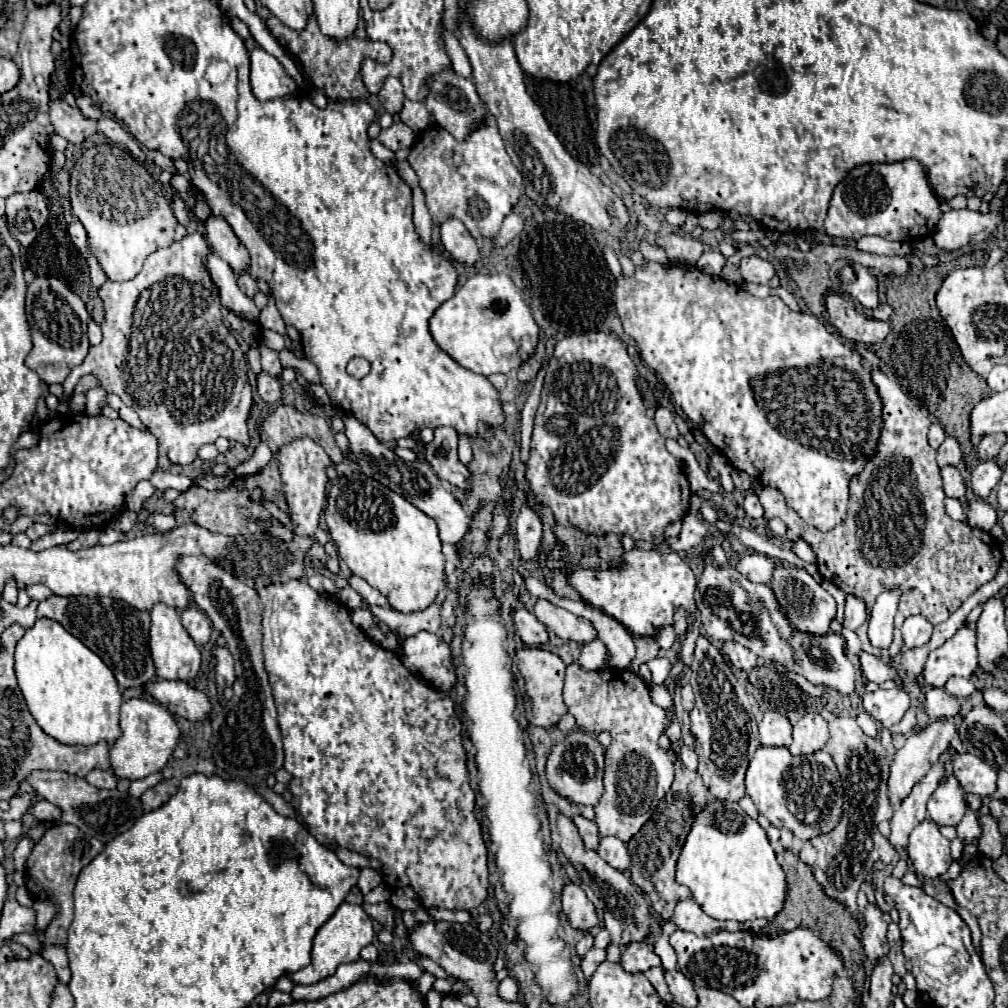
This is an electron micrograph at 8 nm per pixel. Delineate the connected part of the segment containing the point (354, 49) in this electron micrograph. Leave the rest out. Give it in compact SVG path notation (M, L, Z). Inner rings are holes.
M314 14L308 18L308 24L306 24L304 30L290 30L290 28L282 26L280 20L276 20L276 18L270 20L270 16L266 20L266 26L268 26L268 30L272 26L272 30L270 30L272 36L280 42L280 46L298 64L302 64L302 70L310 78L310 82L316 88L320 88L330 100L358 100L358 98L364 100L364 98L368 98L368 90L364 88L362 78L360 78L360 62L364 58L372 58L372 60L378 60L378 62L386 64L386 62L390 62L390 56L392 56L390 46L384 44L384 42L362 40L362 38L356 38L356 36L350 36L350 38L344 38L344 40L324 36L318 28L318 22L316 22Z

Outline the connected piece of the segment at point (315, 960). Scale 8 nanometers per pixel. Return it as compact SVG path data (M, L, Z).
M344 902L334 912L334 916L316 932L314 946L312 946L312 964L308 964L306 968L300 968L298 972L290 974L290 978L296 984L314 984L314 982L320 982L326 976L332 976L340 964L348 964L348 962L360 960L360 950L364 946L372 944L372 940L374 940L374 928L372 928L370 916L360 906Z

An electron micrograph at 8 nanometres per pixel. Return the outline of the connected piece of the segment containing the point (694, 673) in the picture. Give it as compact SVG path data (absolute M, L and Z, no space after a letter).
M704 638L696 640L694 662L690 666L690 686L696 696L694 710L690 712L692 734L696 738L698 772L716 800L738 802L746 796L744 776L748 768L748 740L754 724L754 708L750 692L736 680L722 654Z

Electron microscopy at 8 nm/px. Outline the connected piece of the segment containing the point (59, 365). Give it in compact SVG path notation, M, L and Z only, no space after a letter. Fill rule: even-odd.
M36 276L34 282L28 286L26 316L28 316L34 348L26 356L26 366L38 372L42 382L62 384L71 369L82 364L82 360L86 358L90 342L86 336L86 322L82 314L86 320L90 318L82 298L76 292L72 292L62 280L50 276Z

